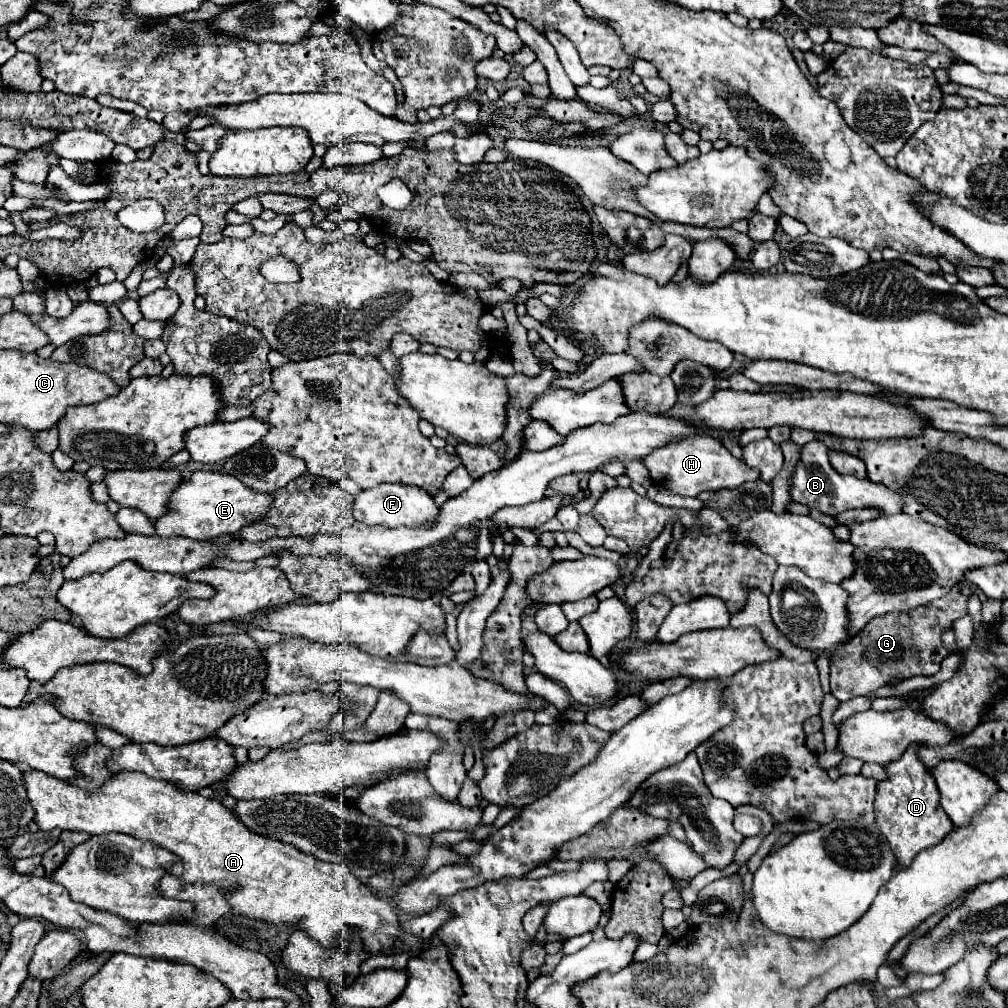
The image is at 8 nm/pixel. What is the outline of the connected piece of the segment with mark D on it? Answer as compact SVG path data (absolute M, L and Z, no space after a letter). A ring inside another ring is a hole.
M910 746L896 762L888 764L886 772L888 780L878 782L874 800L876 824L892 852L896 852L896 868L906 868L920 850L942 842L944 836L954 830L954 824L938 804L940 792L936 792L936 782L928 774L928 768L916 758L916 746Z

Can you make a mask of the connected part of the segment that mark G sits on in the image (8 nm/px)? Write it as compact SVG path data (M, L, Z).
M966 582L956 584L944 598L918 606L908 612L892 612L870 620L844 648L830 656L830 690L838 700L850 700L854 696L868 696L874 690L890 684L892 678L934 676L940 670L942 660L950 654L942 644L944 628L966 616L966 602L974 594L974 588Z

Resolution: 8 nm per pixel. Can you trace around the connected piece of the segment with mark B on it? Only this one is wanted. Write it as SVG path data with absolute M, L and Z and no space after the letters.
M808 442L802 446L802 462L798 462L794 476L792 476L792 498L794 502L800 502L808 508L814 508L822 514L836 516L840 512L846 512L850 508L874 508L882 516L892 516L900 514L904 500L886 486L874 484L868 478L858 480L856 476L842 476L838 474L830 462L828 462L828 448L822 442Z

